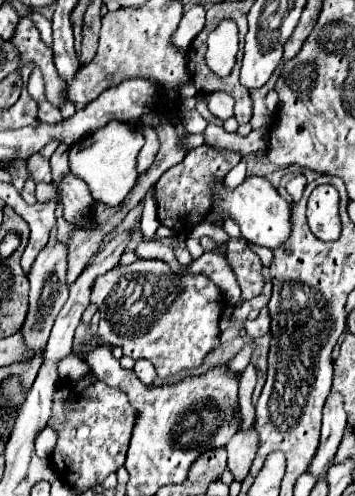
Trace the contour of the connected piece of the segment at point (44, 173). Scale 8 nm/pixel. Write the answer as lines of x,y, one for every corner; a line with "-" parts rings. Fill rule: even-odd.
32,154
28,160
28,170
36,182
50,182
50,166
48,160
40,154

